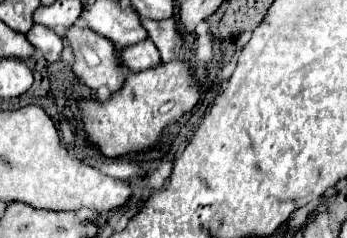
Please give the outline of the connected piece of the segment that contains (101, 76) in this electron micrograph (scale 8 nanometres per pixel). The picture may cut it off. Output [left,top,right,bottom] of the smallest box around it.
[66,27,126,91]

